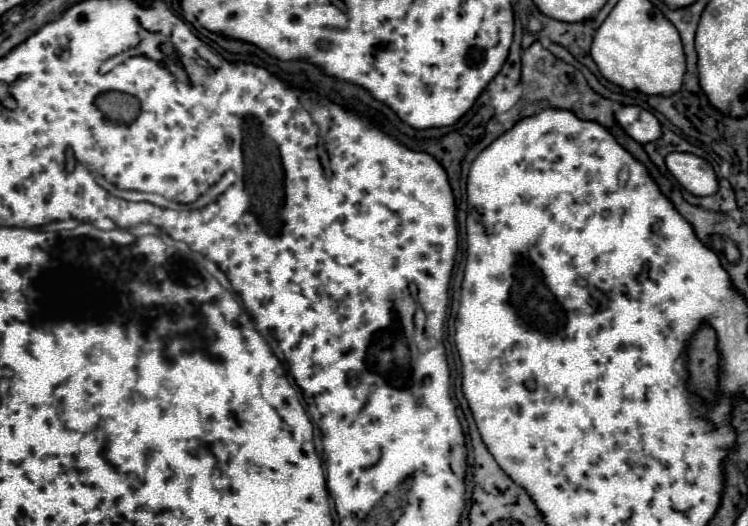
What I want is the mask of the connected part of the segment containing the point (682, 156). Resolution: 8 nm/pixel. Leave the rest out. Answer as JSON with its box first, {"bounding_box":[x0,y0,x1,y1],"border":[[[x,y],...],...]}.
{"bounding_box":[666,153,718,195],"border":[[[670,153],[666,157],[670,173],[694,195],[714,195],[718,191],[718,177],[708,161],[692,153]]]}

